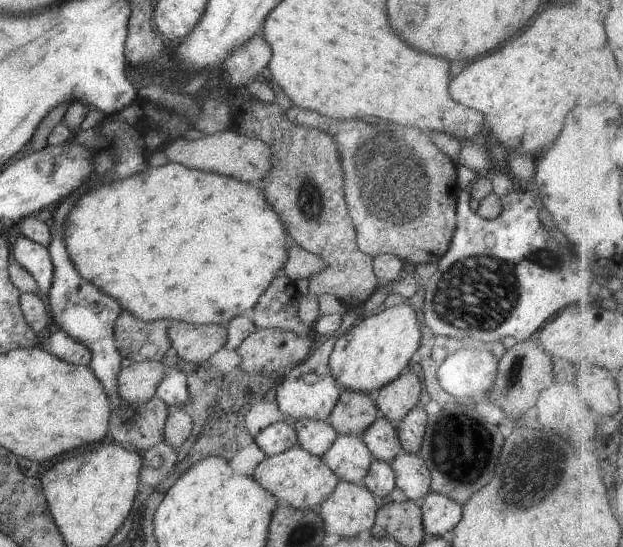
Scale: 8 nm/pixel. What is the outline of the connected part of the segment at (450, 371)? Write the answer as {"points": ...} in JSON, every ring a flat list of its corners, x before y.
{"points":[[459,348,437,363,436,375,442,395,457,402,478,399,492,385,496,370,490,351]]}

